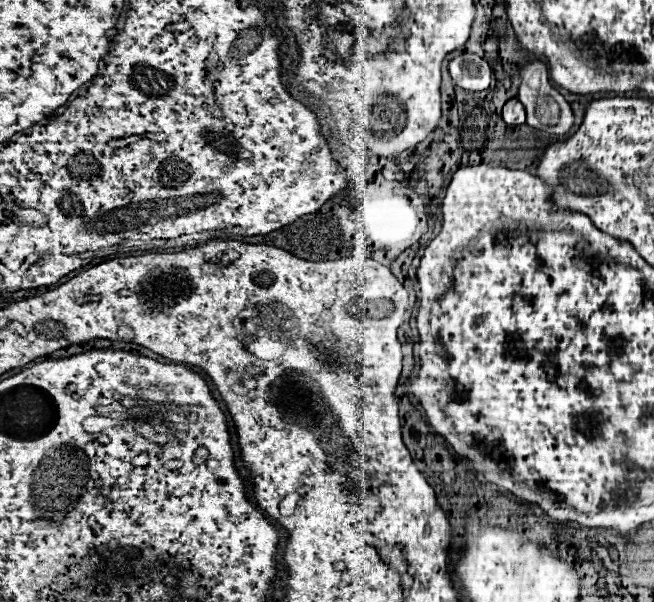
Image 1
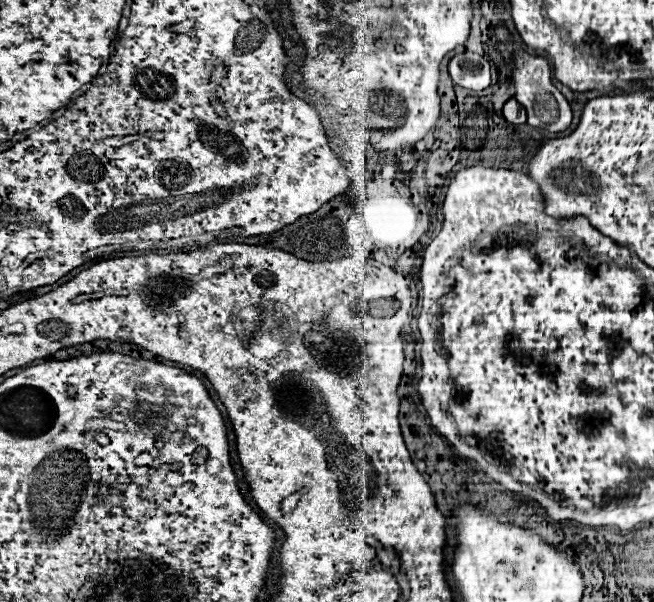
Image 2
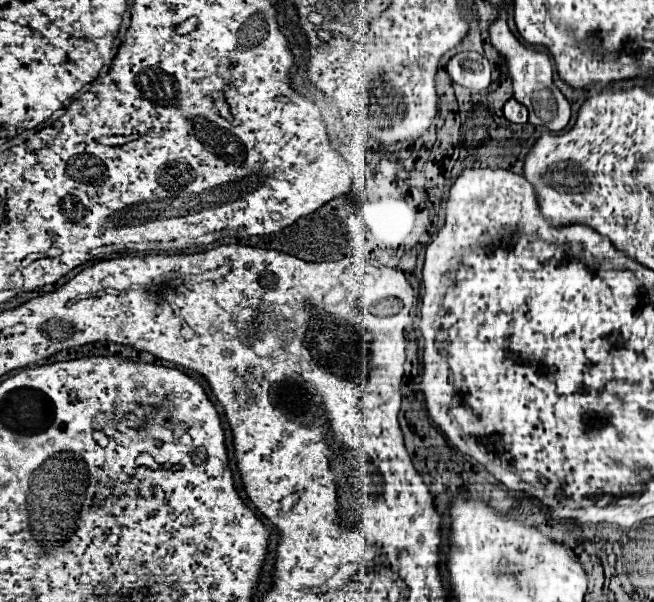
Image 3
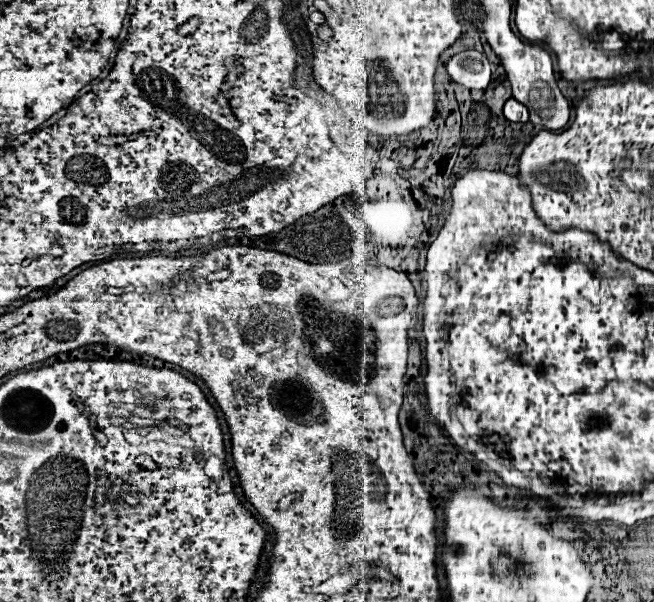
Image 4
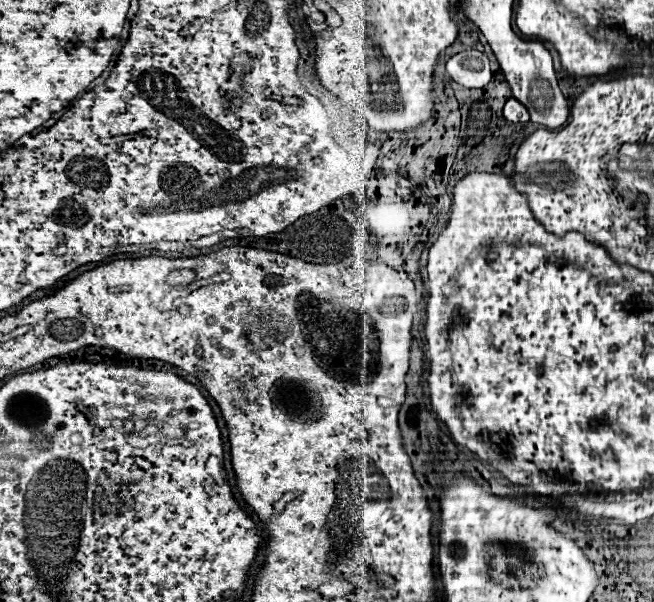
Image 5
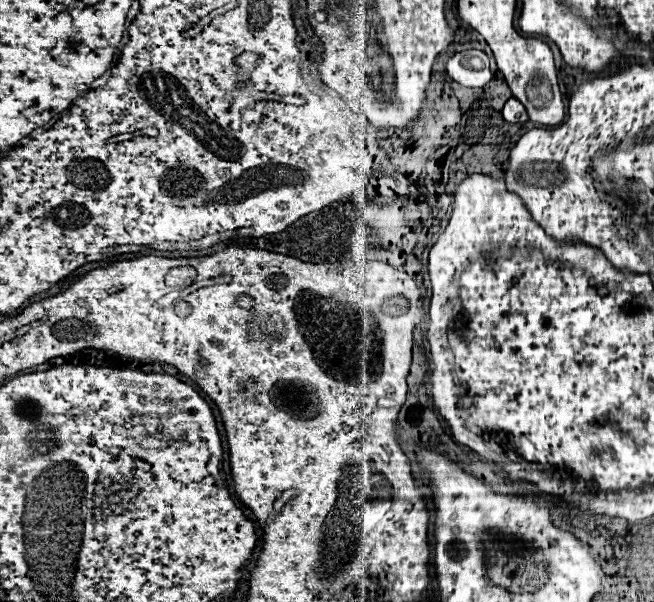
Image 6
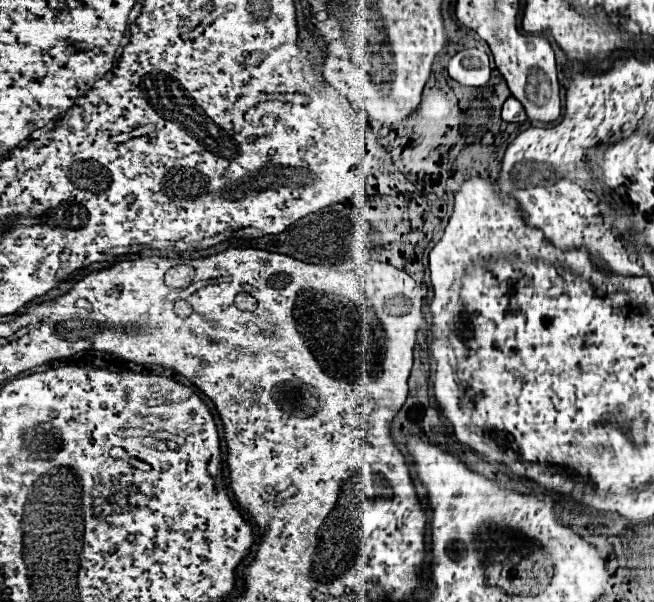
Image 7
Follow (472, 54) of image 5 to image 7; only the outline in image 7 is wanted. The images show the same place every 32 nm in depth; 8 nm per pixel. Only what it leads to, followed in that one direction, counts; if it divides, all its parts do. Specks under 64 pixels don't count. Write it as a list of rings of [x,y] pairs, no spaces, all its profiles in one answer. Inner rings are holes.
[[[470,48],[454,54],[448,62],[448,74],[462,86],[486,84],[490,80],[490,66],[486,52]]]

